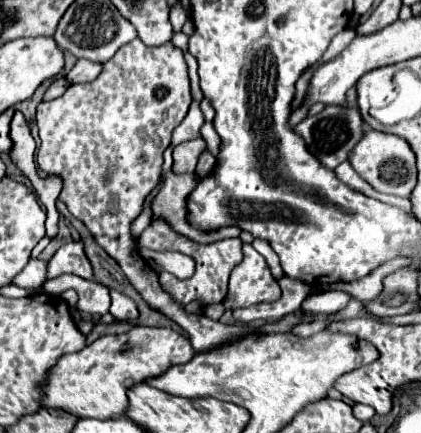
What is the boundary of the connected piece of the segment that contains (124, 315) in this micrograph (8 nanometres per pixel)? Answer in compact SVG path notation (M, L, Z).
M111 291L111 315L119 321L135 321L139 317L139 311L133 299L125 297L123 293Z

